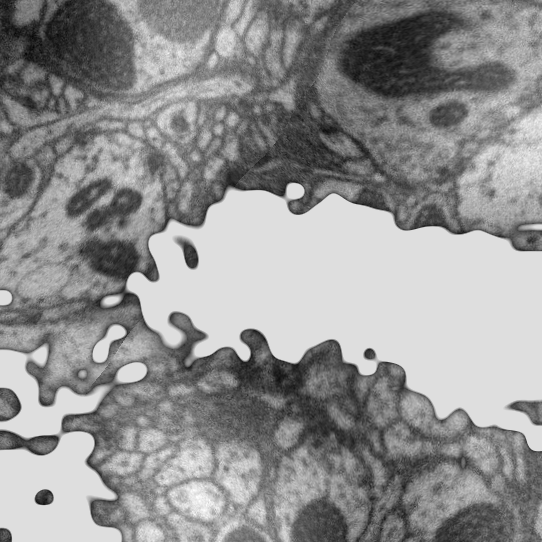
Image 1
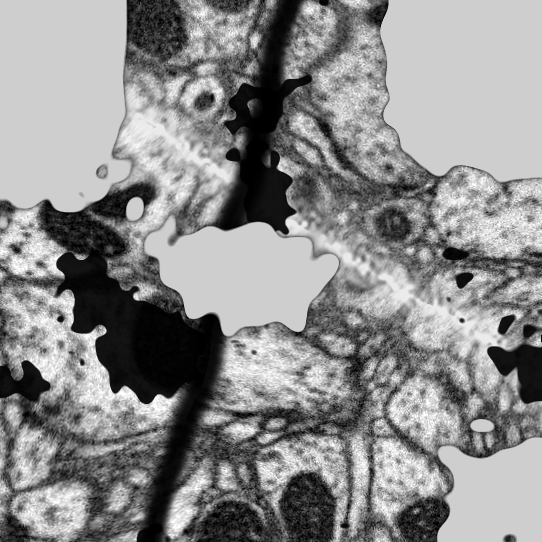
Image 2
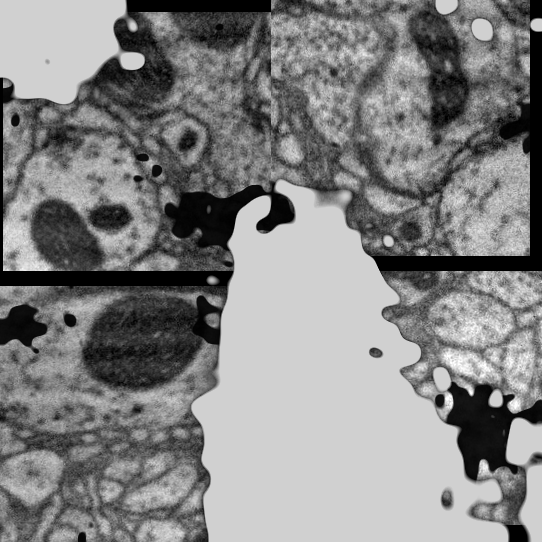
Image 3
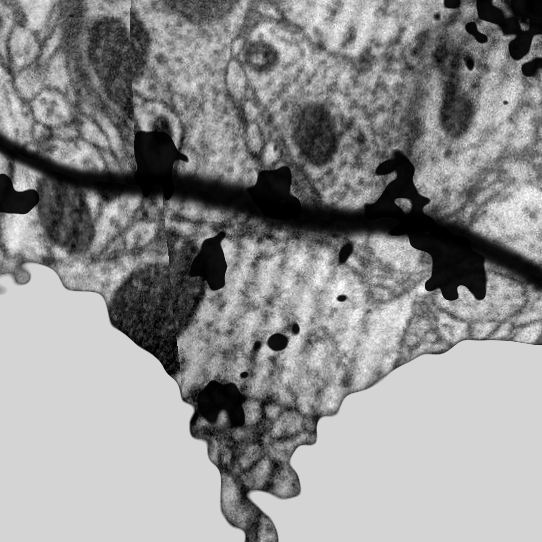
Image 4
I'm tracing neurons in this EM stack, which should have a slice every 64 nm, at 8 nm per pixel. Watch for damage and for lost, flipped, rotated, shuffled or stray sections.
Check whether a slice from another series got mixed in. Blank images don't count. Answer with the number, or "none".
none

